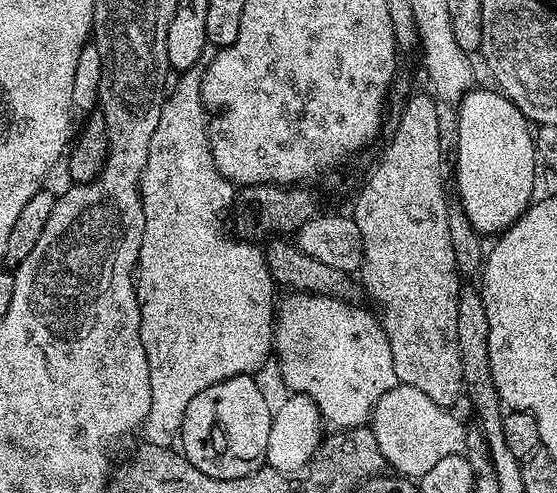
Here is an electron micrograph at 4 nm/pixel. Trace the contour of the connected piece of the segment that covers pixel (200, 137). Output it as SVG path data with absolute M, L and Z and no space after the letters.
M194 67L188 72L182 73L178 79L179 81L176 84L174 81L167 99L163 101L161 122L157 126L157 130L153 130L153 142L149 142L149 162L145 162L145 170L141 174L141 182L139 183L139 193L145 210L145 234L141 238L141 250L139 251L135 282L135 293L139 299L139 309L141 310L141 346L145 346L145 358L149 358L149 386L151 387L149 414L141 432L142 435L147 435L144 436L146 443L165 446L166 448L172 447L180 439L185 410L189 410L189 402L193 402L193 398L197 398L197 394L201 394L201 390L209 390L209 386L234 376L259 374L259 371L263 368L263 363L269 358L272 359L275 347L275 318L277 315L277 295L275 296L277 285L275 279L271 277L271 271L267 268L264 249L254 243L236 238L229 231L228 225L227 228L223 225L223 219L226 216L228 219L229 213L232 211L237 188L231 181L224 178L221 170L213 162L213 150L211 149L209 135L209 113L201 94L203 73L198 67Z

